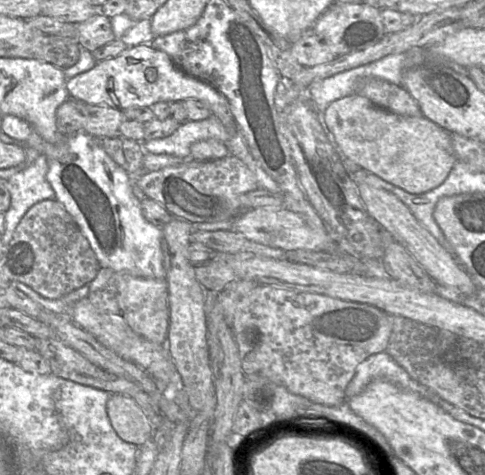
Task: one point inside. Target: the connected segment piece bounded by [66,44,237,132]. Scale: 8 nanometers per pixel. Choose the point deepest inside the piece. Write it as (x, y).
(140, 76)

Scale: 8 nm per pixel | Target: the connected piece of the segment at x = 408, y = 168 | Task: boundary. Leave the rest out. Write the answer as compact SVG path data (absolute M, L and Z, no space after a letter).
M356 93L329 104L323 111L323 118L349 160L411 194L438 187L457 161L450 132L425 116L395 114Z

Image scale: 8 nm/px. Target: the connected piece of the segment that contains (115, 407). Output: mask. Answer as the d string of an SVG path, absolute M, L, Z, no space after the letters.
M111 394L107 414L113 429L125 442L141 447L154 434L155 430L142 408L128 395Z

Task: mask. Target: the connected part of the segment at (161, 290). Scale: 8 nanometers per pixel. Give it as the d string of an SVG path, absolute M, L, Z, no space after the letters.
M100 267L94 280L90 282L87 298L100 312L122 316L138 335L151 342L166 345L170 313L165 279L144 278Z

